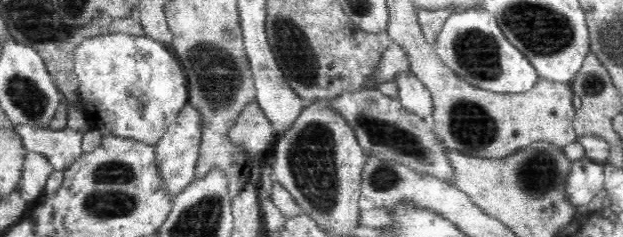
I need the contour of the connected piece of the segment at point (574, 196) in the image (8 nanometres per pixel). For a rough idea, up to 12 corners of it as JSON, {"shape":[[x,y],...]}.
{"shape":[[574,160],[564,183],[566,202],[589,205],[604,189],[604,166]]}

